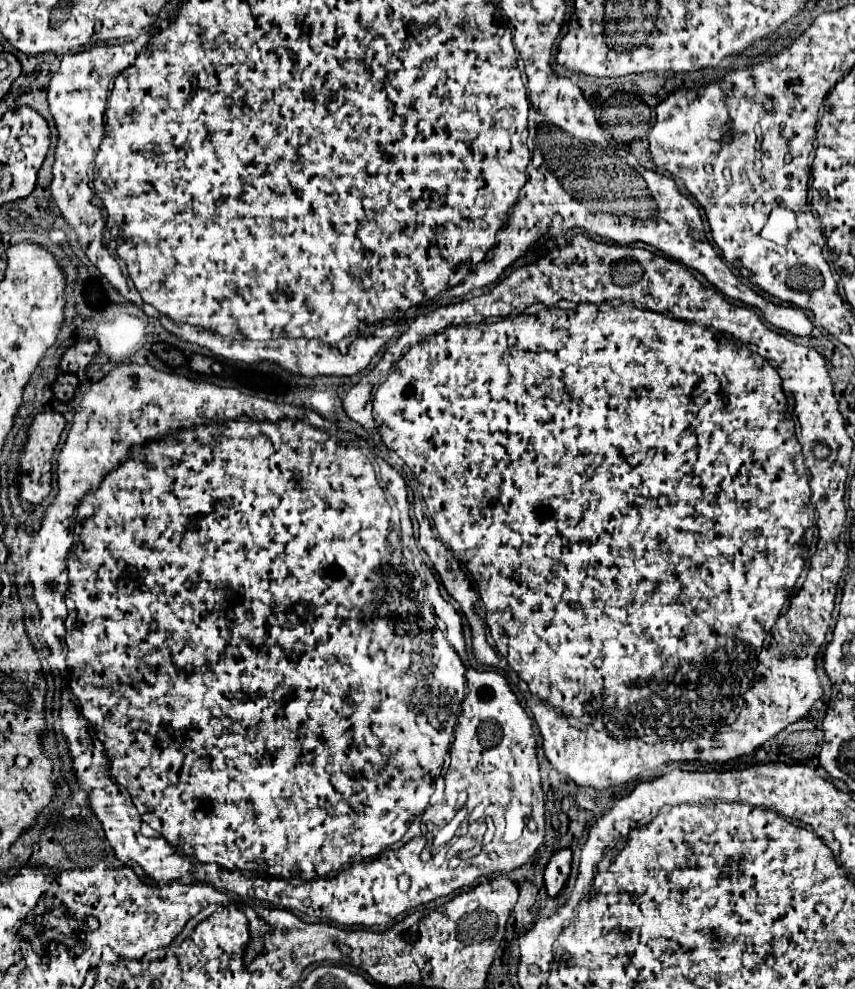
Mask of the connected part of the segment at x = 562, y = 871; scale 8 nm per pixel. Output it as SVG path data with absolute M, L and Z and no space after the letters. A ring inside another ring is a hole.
M557 849L545 867L545 887L551 897L555 897L561 891L565 879L569 877L569 869L571 869L571 849Z

